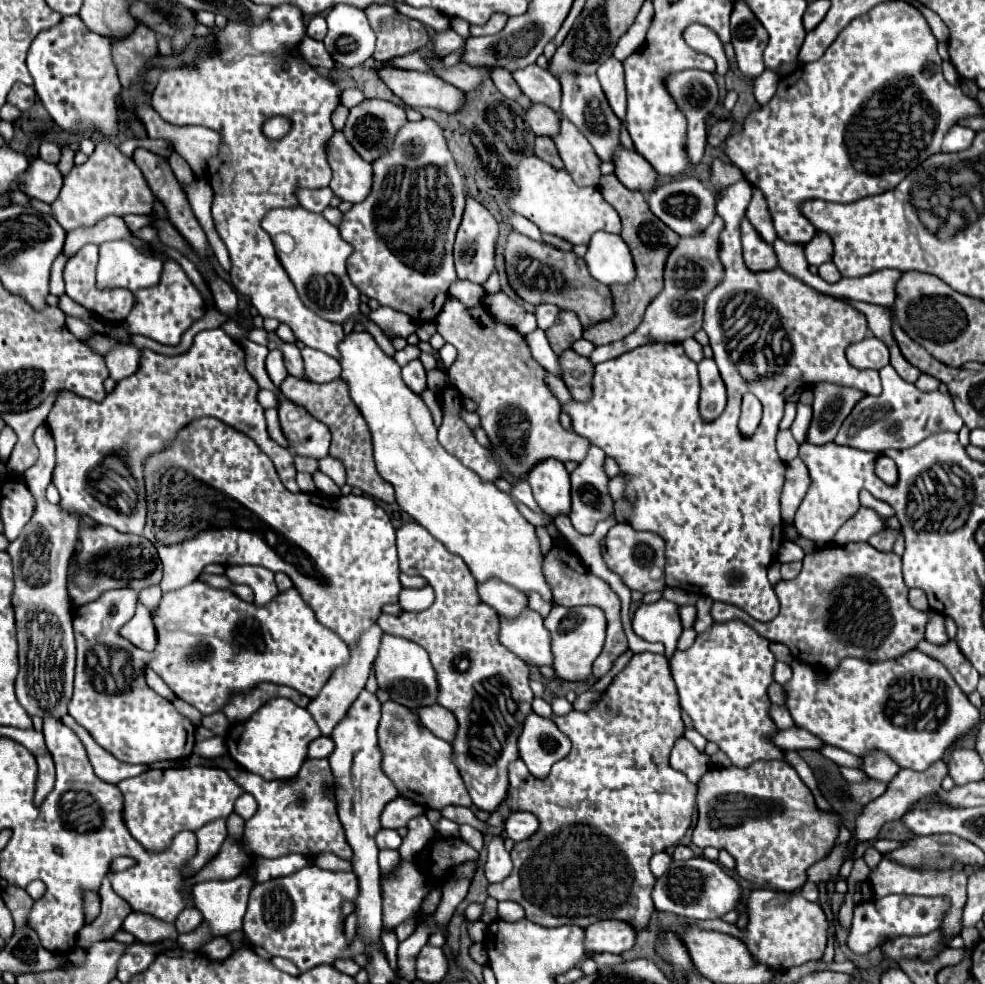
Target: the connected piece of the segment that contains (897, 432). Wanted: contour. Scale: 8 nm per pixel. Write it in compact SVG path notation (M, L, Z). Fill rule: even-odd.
M886 365L880 369L880 379L882 379L882 387L884 387L882 395L880 397L868 395L852 409L852 413L846 417L846 421L842 423L842 427L834 439L838 445L848 445L848 447L854 447L860 451L882 453L890 447L894 447L894 449L914 447L916 443L920 443L922 439L926 439L938 431L958 433L962 429L962 425L964 425L962 417L956 413L952 397L948 393L918 391L916 385L900 379L900 375L894 371L892 365Z

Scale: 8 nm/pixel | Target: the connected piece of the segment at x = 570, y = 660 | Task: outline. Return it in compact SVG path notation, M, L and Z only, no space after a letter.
M554 605L544 619L544 627L552 639L552 669L562 681L584 681L592 673L592 663L600 655L606 639L606 617L598 607L560 607Z

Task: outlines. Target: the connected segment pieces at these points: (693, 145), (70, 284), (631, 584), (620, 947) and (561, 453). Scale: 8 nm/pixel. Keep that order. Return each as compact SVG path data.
M688 69L682 73L672 73L664 77L666 91L676 99L676 105L686 117L688 129L686 129L686 151L688 151L688 161L692 165L698 165L702 155L704 155L704 143L706 143L706 115L712 113L712 109L718 103L718 85L714 81L712 73L700 71L700 69Z
M88 243L84 245L76 255L70 257L70 261L66 263L64 269L64 281L66 281L66 295L76 301L82 303L82 307L86 307L88 311L96 313L98 319L104 319L104 323L116 325L122 323L128 313L132 311L132 293L128 289L112 289L112 291L100 291L96 287L96 265L98 265L98 245Z
M618 523L604 537L602 557L608 569L614 571L630 591L650 593L650 591L662 591L666 587L664 583L664 563L666 563L664 541L656 533L634 531L628 523Z
M596 921L584 929L584 955L594 957L598 953L620 955L632 949L636 931L624 921Z
M454 297L444 305L436 327L444 341L458 349L458 359L448 369L450 383L478 403L480 425L506 473L526 479L528 471L544 459L580 463L586 457L588 439L568 433L558 423L560 403L542 381L546 371L532 359L526 339L516 329L494 323L494 317L484 307L466 309Z

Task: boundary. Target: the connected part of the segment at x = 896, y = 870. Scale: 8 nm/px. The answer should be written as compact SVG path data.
M882 859L876 869L870 871L868 883L874 891L874 897L884 897L890 893L902 893L902 895L924 895L924 897L950 897L950 907L946 911L946 917L942 919L940 931L954 939L960 935L962 927L962 911L966 905L966 871L964 867L956 867L956 871L916 871L916 867L904 867L902 863L892 863L890 859Z

